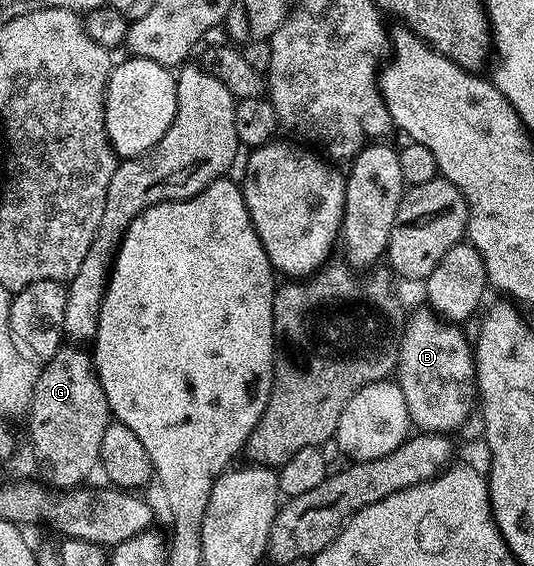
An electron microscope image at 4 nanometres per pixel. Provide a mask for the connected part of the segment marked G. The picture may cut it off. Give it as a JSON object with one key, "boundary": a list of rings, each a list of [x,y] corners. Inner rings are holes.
{"boundary":[[[63,345],[54,357],[42,364],[35,376],[31,405],[25,415],[27,431],[31,434],[31,447],[35,450],[35,459],[43,474],[42,482],[52,489],[74,489],[84,486],[90,480],[87,478],[90,477],[91,470],[99,467],[101,437],[105,437],[105,429],[113,419],[92,356],[88,352],[86,355],[83,350],[79,345]]]}

